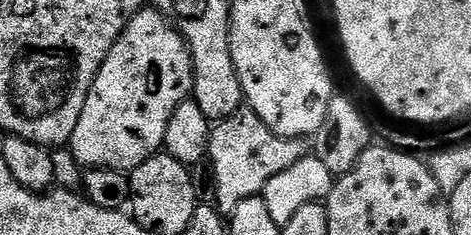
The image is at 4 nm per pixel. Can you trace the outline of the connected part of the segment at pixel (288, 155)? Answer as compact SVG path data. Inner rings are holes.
M248 107L241 108L226 121L216 122L209 134L207 158L215 179L216 208L222 214L231 215L245 199L261 196L267 183L271 183L279 171L295 167L295 163L307 156L305 145L304 140L296 137L275 135L275 131L271 131L271 127Z

